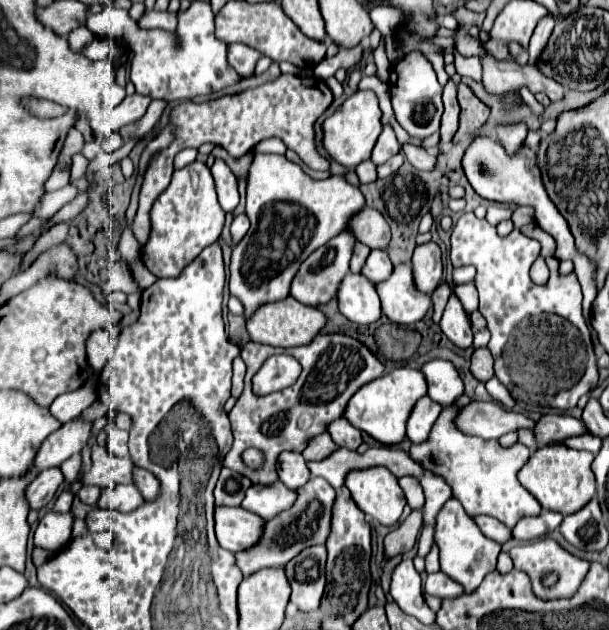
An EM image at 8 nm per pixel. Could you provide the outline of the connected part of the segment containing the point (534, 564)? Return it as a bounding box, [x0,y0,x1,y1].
[510,537,590,599]

